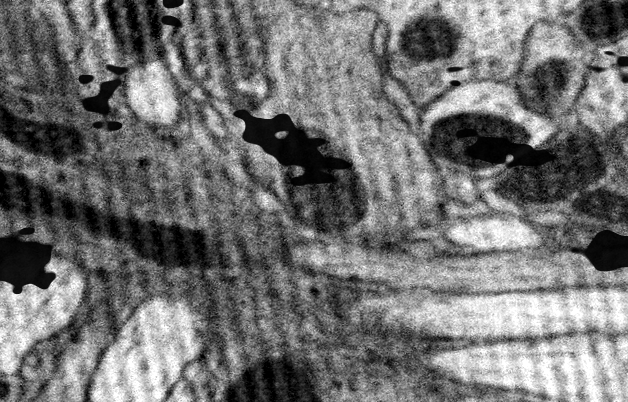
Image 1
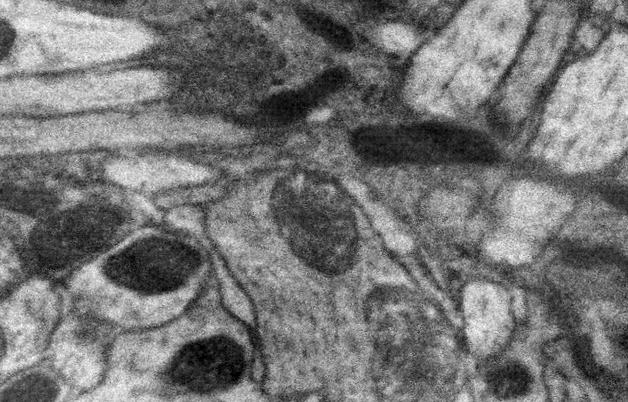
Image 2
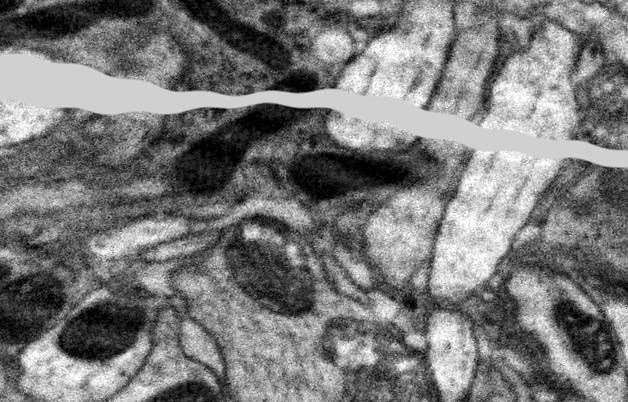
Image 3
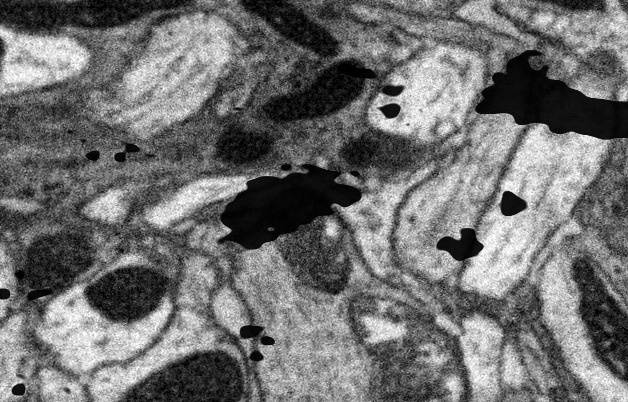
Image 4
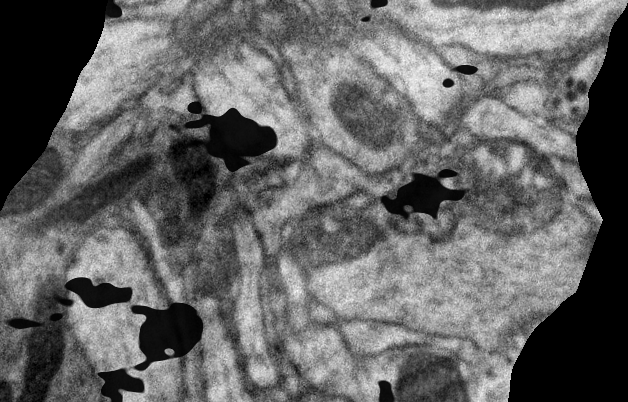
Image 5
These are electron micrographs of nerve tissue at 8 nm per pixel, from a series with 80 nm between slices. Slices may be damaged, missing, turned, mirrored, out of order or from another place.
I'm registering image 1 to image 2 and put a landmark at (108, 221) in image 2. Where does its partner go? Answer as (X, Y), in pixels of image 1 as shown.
(528, 181)

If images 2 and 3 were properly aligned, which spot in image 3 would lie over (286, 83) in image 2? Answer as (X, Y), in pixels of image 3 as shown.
(225, 120)

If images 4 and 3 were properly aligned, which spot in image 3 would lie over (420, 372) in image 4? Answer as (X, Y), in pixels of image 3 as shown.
(394, 394)

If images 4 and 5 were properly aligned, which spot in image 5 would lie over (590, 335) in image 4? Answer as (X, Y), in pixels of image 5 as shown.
(511, 10)

